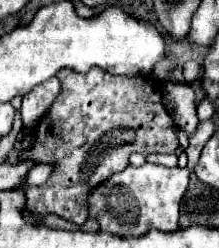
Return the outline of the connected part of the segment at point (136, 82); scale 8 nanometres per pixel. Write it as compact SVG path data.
M100 67L88 73L62 69L56 77L62 87L60 95L34 127L32 147L18 153L18 163L50 163L52 173L40 187L28 187L22 179L16 189L22 189L26 195L22 213L58 215L76 225L84 225L88 219L88 191L92 191L92 187L98 187L108 175L124 171L130 153L174 153L178 139L172 129L172 117L162 103L162 85L148 77L110 75Z

